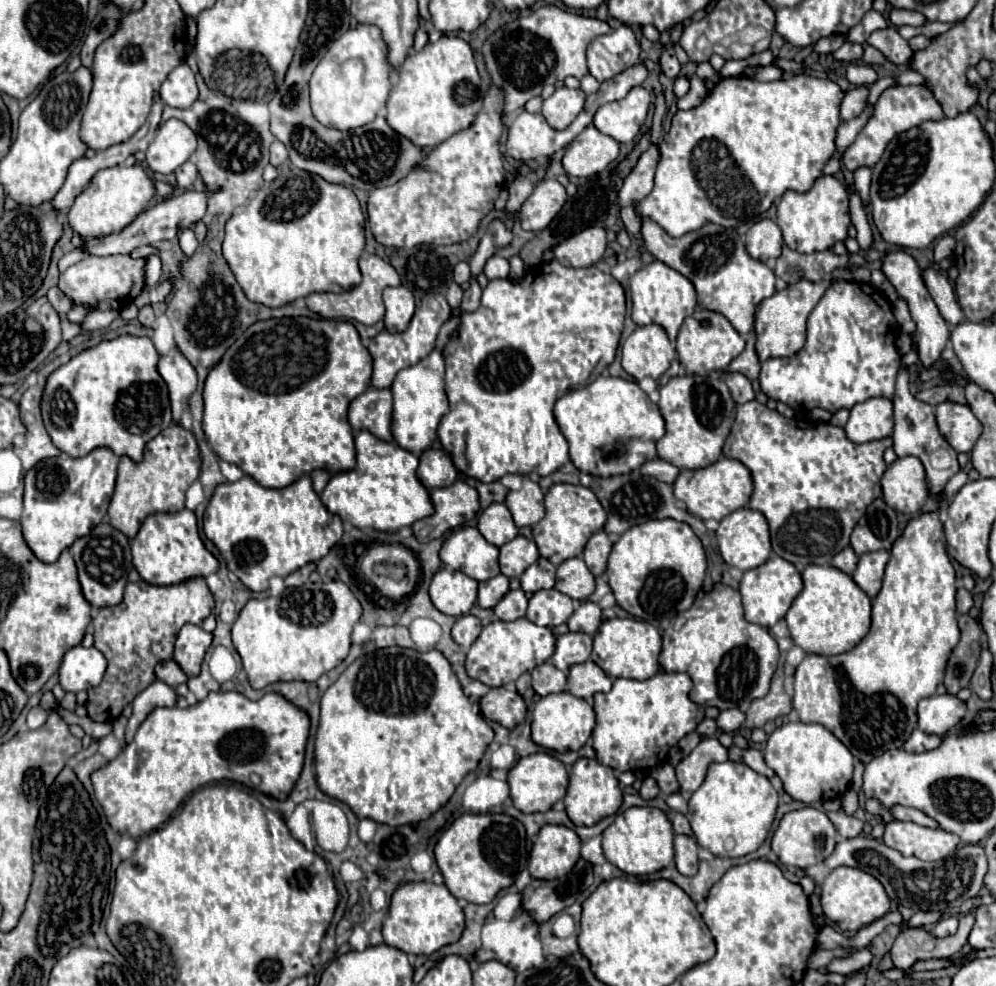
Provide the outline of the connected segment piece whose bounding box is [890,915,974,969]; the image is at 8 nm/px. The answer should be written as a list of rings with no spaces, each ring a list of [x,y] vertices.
[[[964,915],[960,917],[960,927],[956,935],[946,939],[932,937],[924,929],[904,929],[896,937],[890,949],[892,963],[896,969],[910,969],[916,961],[922,961],[922,959],[954,957],[962,949],[962,945],[968,941],[972,927],[974,927],[974,915]]]

